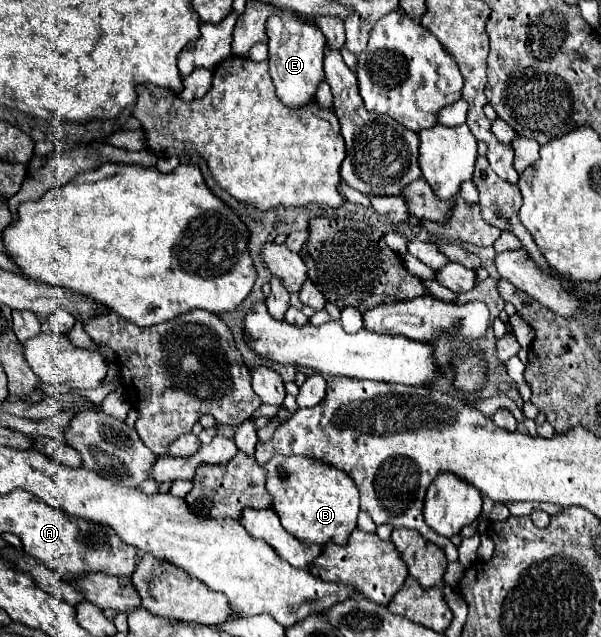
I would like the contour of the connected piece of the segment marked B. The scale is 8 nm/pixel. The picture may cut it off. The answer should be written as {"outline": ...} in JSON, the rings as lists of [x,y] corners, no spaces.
{"outline":[[[302,455],[274,457],[266,469],[266,489],[272,493],[274,511],[288,533],[306,543],[324,545],[332,541],[344,545],[346,537],[356,527],[356,517],[360,511],[358,489],[348,473]]]}

